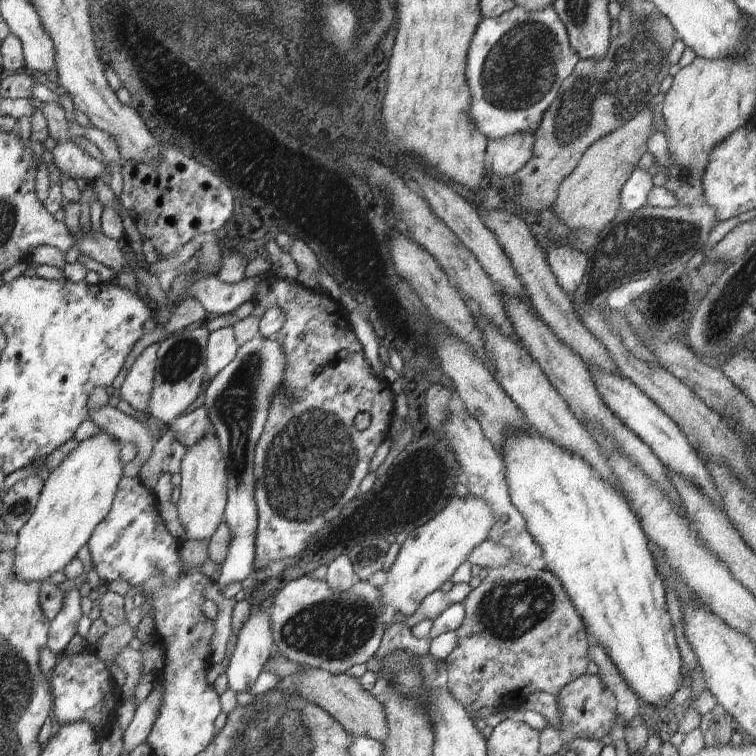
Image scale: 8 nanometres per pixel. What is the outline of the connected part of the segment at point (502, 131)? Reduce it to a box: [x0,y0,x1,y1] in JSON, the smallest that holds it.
[464,6,580,140]

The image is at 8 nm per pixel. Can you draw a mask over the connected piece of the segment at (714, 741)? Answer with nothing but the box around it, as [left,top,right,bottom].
[699,705,735,748]

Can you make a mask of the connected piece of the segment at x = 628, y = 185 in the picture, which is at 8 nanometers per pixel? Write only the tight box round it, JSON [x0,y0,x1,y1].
[620,169,652,212]

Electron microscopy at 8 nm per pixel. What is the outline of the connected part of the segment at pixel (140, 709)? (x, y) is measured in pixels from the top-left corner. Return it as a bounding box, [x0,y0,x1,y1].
[122,677,164,754]

